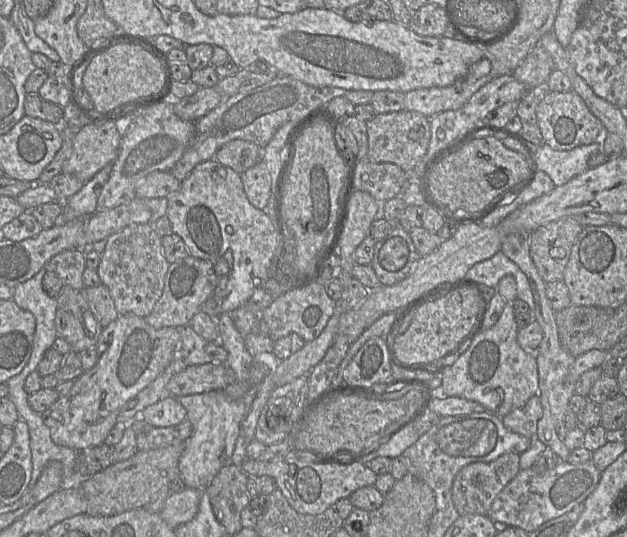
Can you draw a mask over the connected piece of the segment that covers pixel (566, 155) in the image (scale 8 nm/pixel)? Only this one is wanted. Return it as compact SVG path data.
M599 142L566 151L556 151L547 144L541 144L535 156L538 171L546 173L555 187L559 187L587 171L588 160L596 152L603 152Z

